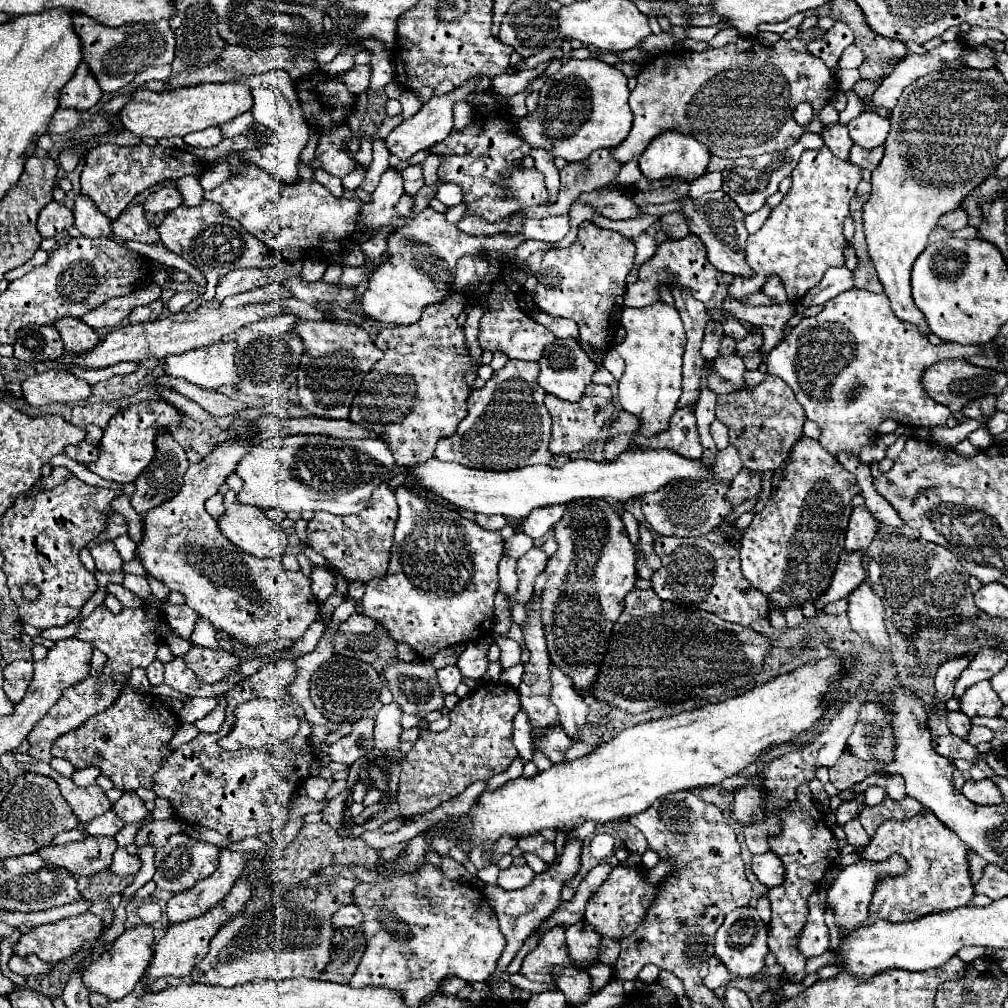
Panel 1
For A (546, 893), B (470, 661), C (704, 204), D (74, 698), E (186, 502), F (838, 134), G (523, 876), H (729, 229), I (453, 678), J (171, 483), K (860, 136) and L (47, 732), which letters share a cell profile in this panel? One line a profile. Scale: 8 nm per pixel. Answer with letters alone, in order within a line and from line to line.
A
B
C H
D L
E
F
G
I
J
K

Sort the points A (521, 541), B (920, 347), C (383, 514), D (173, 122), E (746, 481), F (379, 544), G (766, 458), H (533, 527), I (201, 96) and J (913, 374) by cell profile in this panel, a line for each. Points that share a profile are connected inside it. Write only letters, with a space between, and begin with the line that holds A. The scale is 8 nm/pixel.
A
B J
C F
D I
E
G
H

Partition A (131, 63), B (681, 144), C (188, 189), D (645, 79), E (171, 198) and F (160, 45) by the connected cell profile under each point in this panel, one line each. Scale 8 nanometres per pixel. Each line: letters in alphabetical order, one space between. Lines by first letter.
A F
B
C
D
E

